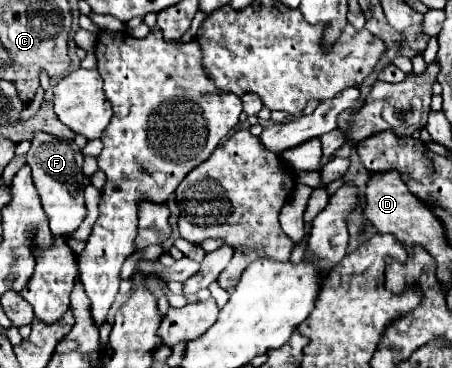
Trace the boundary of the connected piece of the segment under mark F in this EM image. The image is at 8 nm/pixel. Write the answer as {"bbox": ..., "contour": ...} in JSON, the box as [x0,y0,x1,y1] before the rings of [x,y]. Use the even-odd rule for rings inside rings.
{"bbox":[27,132,87,236],"contour":[[[39,132],[31,140],[31,148],[27,152],[27,164],[33,170],[33,182],[39,192],[43,210],[49,218],[49,228],[53,236],[69,236],[79,228],[83,218],[87,216],[87,208],[83,202],[81,184],[85,180],[83,174],[83,152],[73,140],[55,138],[51,134]]]}

